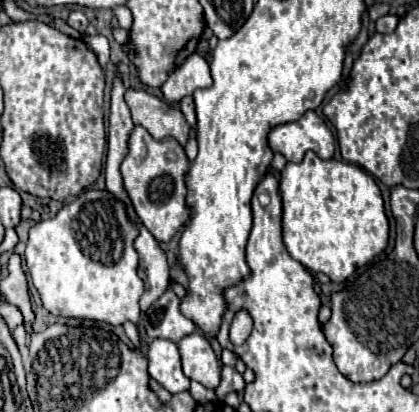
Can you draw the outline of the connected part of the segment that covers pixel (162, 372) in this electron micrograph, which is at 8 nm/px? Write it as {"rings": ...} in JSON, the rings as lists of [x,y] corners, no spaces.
{"rings":[[[155,338],[149,344],[149,374],[171,394],[189,390],[189,378],[181,370],[179,348],[167,338]]]}

